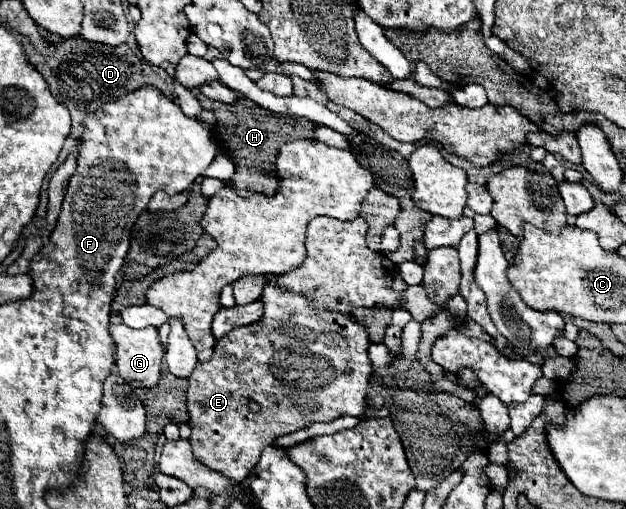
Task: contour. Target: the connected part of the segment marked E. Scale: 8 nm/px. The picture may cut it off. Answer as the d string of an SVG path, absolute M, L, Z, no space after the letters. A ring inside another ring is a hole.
M269 279L267 287L263 289L263 303L265 303L265 313L259 321L251 323L251 325L243 325L233 329L231 333L227 333L225 337L215 341L215 349L213 349L213 357L209 361L199 361L189 377L189 389L187 389L187 411L189 411L189 427L191 427L191 447L195 457L205 463L211 469L217 469L219 473L223 473L229 479L245 479L249 475L249 471L259 463L261 451L267 445L273 445L273 439L285 433L293 433L297 429L305 429L317 421L335 421L343 415L353 415L353 417L361 417L361 411L365 409L365 391L367 391L367 383L369 383L369 357L367 357L367 349L369 349L369 337L367 331L363 329L363 325L357 325L357 321L351 315L337 315L333 311L325 311L325 307L315 307L313 303L309 303L307 299L303 299L301 295L293 295L287 291L281 291L275 283L275 279ZM249 399L257 399L257 403L261 405L259 413L253 413L247 407Z

